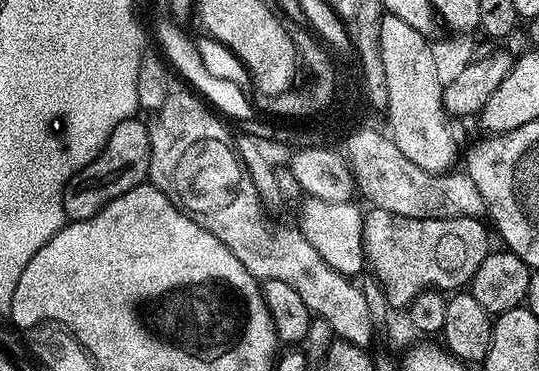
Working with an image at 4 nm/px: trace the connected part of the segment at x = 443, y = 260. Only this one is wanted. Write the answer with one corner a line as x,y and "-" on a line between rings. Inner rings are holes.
372,208
363,213
363,256
371,275
384,290
389,305
412,303
417,293
429,286
438,290
460,290
471,281
472,275
482,266
482,258
490,251
488,234
481,221
470,216
455,216
450,220
419,220
406,218
381,208

